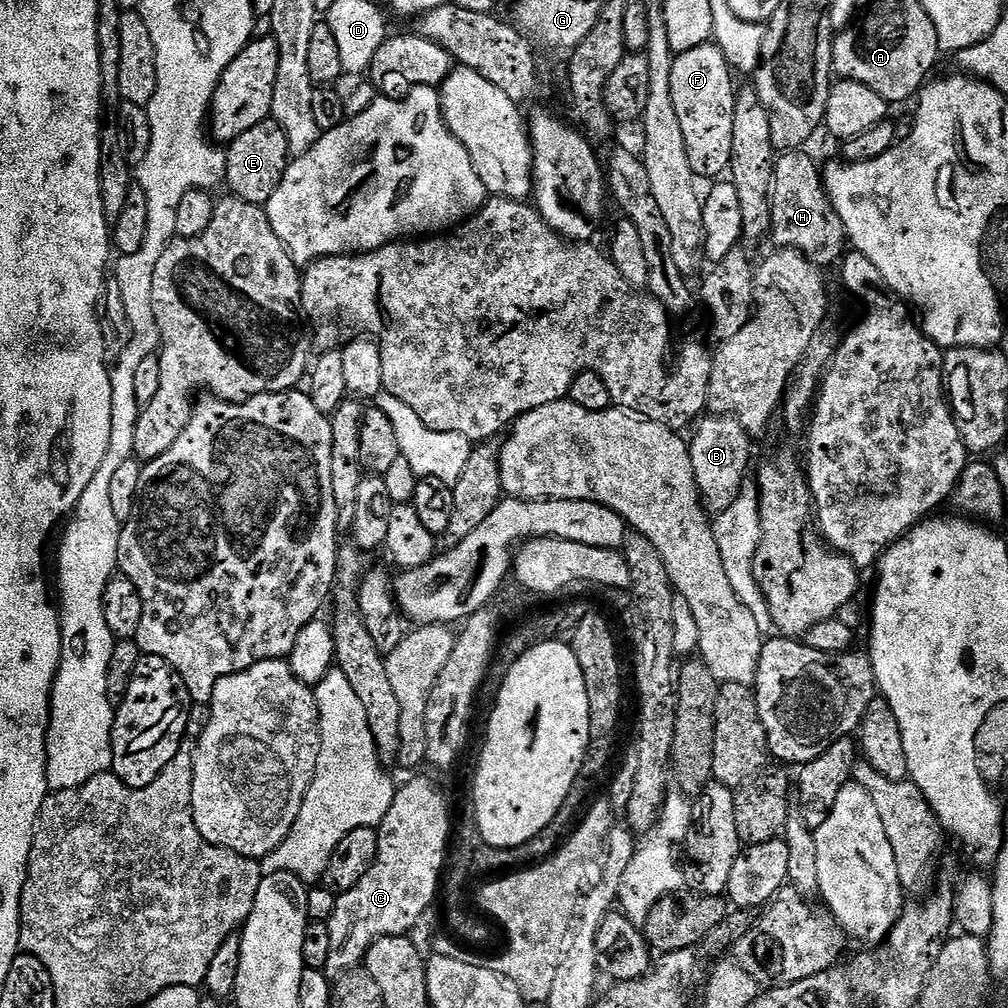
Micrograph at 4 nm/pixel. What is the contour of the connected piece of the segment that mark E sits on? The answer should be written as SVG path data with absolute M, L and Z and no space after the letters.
M271 118L258 122L258 126L250 126L250 130L246 130L246 134L238 134L238 138L234 138L232 143L227 145L226 170L224 171L227 191L238 199L251 204L267 205L269 198L274 194L274 190L278 190L289 163L288 143L282 126L278 126L276 121Z

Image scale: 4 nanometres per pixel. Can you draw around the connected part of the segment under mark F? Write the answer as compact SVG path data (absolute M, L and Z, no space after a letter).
M709 42L698 46L694 50L686 50L679 53L676 56L674 62L674 70L670 76L670 94L674 94L674 111L678 114L678 122L682 125L682 135L686 138L686 158L690 158L690 166L692 167L692 173L697 178L704 178L704 176L716 176L712 178L720 178L720 176L729 171L732 162L732 147L734 146L734 106L736 105L736 94L738 91L737 85L732 85L732 77L734 77L734 71L731 65L728 64L728 60L723 56L723 50L715 42Z

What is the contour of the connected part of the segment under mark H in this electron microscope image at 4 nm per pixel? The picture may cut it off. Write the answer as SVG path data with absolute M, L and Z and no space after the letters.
M808 150L777 155L772 183L770 240L776 243L777 249L792 248L802 253L821 270L828 270L832 263L835 265L845 255L846 237L842 218L838 218L838 210L834 210L828 197L825 177L820 177L820 168Z

